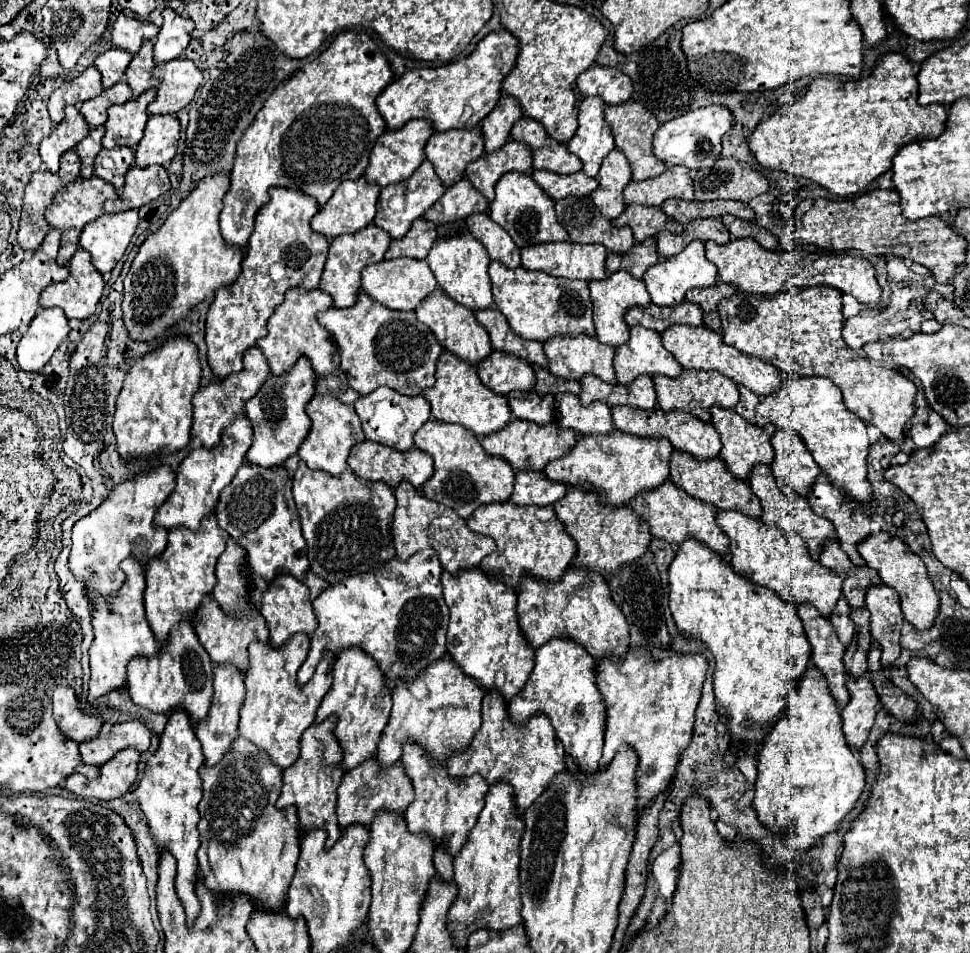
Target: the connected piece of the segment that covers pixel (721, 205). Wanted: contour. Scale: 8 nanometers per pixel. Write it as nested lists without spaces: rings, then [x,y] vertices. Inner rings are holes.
[[[667,199],[661,209],[671,215],[675,221],[679,221],[683,227],[689,225],[695,219],[705,217],[721,217],[723,213],[729,213],[733,217],[741,217],[743,221],[753,221],[755,213],[739,201],[683,201],[683,199]]]

